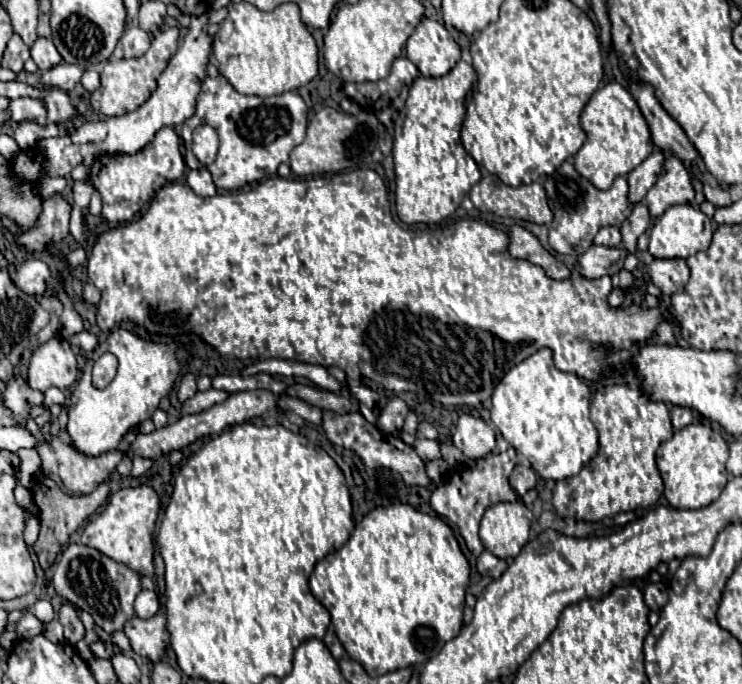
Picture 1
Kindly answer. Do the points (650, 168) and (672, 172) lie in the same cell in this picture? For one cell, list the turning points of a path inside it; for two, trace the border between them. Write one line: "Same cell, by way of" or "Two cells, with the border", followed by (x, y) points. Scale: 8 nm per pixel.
Two cells, with the border (643, 201), (643, 199), (646, 197), (646, 194), (656, 185), (657, 179), (659, 178), (660, 172), (662, 171), (663, 161), (665, 161), (665, 158)

